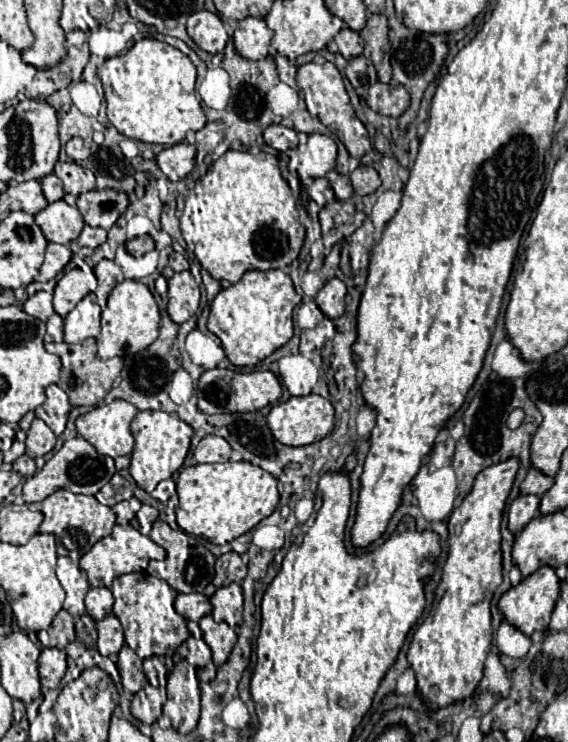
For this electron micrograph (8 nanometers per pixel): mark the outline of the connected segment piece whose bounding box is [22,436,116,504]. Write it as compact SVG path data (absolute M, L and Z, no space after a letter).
M76 436L72 440L66 440L64 446L44 464L42 470L38 470L34 476L26 478L24 482L24 502L32 504L32 502L42 502L44 498L48 498L50 494L54 494L60 488L66 488L74 494L96 494L104 484L110 482L110 478L114 476L116 468L114 468L114 460L108 456L100 456L96 452L96 448L86 442L82 436Z

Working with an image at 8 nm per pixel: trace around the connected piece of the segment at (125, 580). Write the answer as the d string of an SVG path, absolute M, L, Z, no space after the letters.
M146 572L124 574L112 584L114 594L114 614L124 626L126 644L142 658L152 656L174 656L178 646L190 636L186 620L174 610L176 590L172 590L164 580L154 578Z

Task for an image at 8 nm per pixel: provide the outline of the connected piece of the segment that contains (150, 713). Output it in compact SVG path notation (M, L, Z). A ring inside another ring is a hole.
M147 684L134 696L130 710L141 723L151 725L162 715L163 704L159 688Z

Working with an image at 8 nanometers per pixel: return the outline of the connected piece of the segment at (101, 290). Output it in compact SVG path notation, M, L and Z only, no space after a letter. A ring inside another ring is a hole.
M102 260L98 266L91 267L98 281L98 286L95 292L97 299L106 298L112 292L112 288L116 284L120 284L124 280L122 268L118 264L114 264L112 260Z

